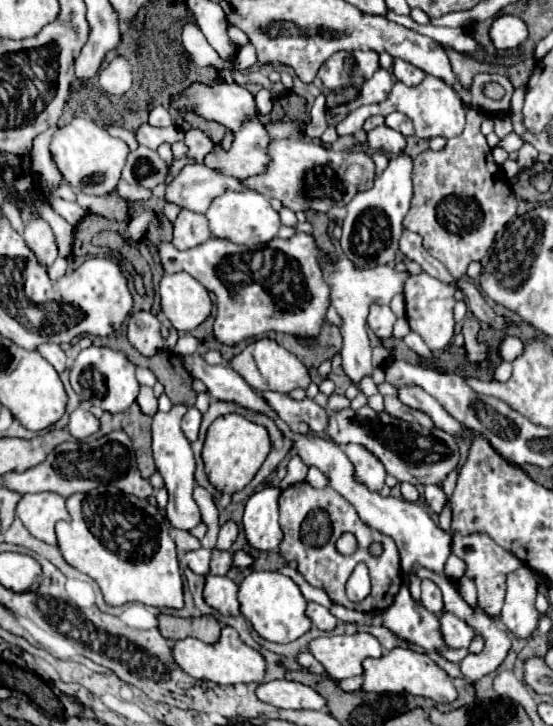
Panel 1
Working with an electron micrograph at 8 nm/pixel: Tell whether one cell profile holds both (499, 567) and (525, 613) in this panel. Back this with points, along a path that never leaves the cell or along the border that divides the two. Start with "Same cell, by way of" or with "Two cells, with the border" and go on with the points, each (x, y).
Two cells, with the border (498, 621), (505, 602), (508, 576), (523, 565)

